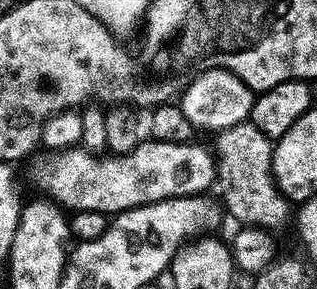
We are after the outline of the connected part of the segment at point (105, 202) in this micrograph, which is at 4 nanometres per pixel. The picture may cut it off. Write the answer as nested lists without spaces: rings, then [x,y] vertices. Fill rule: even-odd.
[[[142,142],[133,153],[128,156],[115,156],[113,154],[107,155],[107,160],[97,160],[93,151],[87,150],[81,146],[76,148],[67,148],[65,152],[61,154],[51,155],[51,160],[46,160],[38,169],[34,172],[34,180],[38,183],[38,188],[43,197],[49,198],[54,201],[55,204],[62,205],[63,209],[69,210],[71,213],[76,212],[102,212],[105,216],[111,218],[118,215],[120,212],[130,212],[133,208],[143,208],[149,204],[155,204],[156,202],[164,202],[165,200],[175,200],[176,198],[184,198],[185,196],[201,196],[209,193],[211,189],[215,187],[218,178],[218,161],[215,153],[211,151],[209,147],[206,148],[199,142],[191,142],[188,144],[163,144],[157,142]]]

